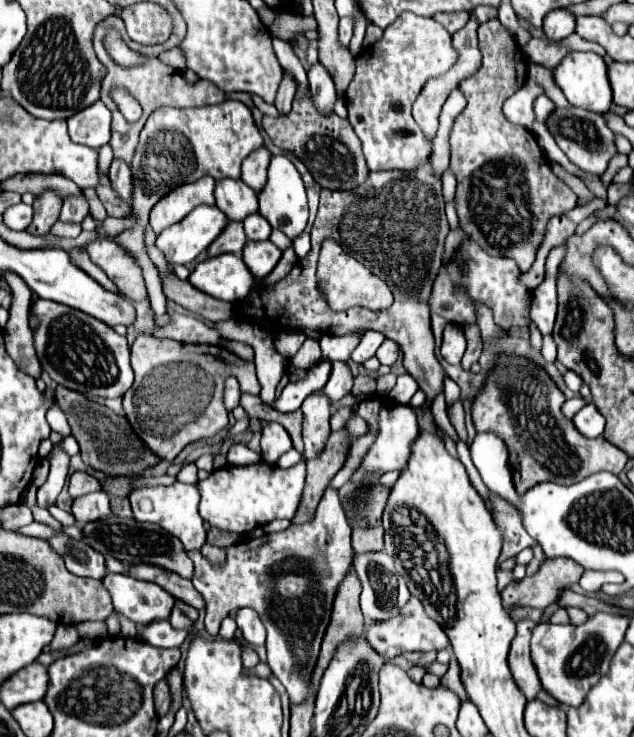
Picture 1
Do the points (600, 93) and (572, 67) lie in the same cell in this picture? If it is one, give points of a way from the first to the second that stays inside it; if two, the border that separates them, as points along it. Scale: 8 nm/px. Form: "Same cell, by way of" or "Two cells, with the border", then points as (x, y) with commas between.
Same cell, by way of (593, 77)

